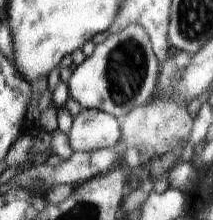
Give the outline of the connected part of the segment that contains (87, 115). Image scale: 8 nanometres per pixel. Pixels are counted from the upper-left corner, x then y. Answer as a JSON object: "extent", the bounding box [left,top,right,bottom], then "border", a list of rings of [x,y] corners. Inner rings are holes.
{"extent":[68,108,121,152],"border":[[[82,108],[73,118],[68,140],[73,152],[113,148],[121,140],[121,120],[101,110]]]}

